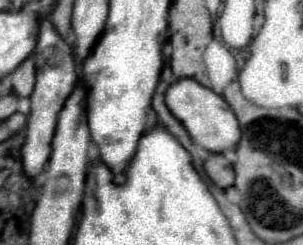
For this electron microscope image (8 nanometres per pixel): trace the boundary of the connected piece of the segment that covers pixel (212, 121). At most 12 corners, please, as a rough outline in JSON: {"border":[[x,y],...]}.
{"border":[[182,78],[166,102],[192,140],[218,154],[238,146],[220,94]]}

